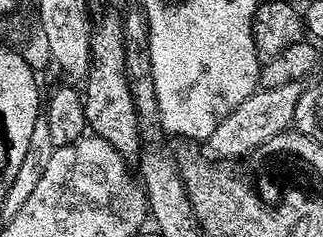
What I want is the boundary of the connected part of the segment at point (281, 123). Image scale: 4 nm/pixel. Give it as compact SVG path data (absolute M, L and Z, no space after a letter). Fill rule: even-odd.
M291 81L282 87L273 89L257 88L250 94L214 131L209 135L206 148L220 157L244 157L255 153L259 145L265 145L274 135L285 132L293 124L292 116L296 110L298 99L303 95L305 86L299 81Z

